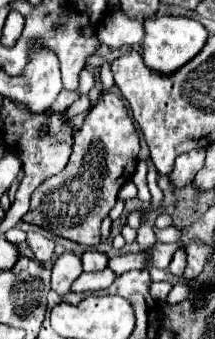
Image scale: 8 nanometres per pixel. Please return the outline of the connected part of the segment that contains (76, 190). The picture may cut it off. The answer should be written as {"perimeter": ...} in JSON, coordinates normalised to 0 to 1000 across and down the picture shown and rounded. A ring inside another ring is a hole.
{"perimeter":[[[502,186],[465,204],[465,239],[484,274],[409,327],[381,375],[344,392],[335,451],[307,493],[288,510],[205,528],[158,558],[140,622],[102,640],[102,652],[177,664],[260,699],[307,699],[381,723],[465,717],[465,658],[530,611],[558,552],[614,528],[651,445],[642,392],[577,298],[502,268],[530,251]]]}

